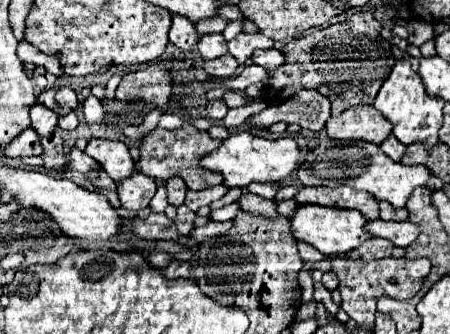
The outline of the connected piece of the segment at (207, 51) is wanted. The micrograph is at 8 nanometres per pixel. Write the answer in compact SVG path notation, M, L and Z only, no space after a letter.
M221 33L201 35L197 47L199 47L199 53L203 59L215 59L215 57L221 57L227 53L227 41Z

